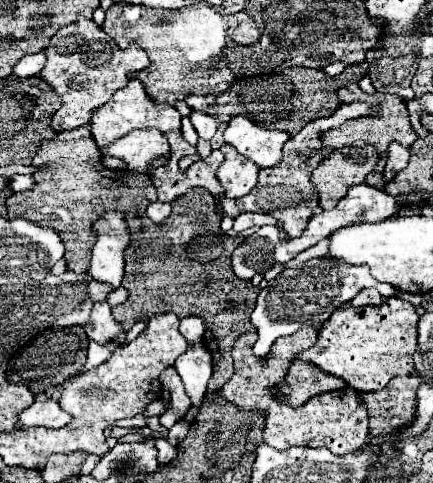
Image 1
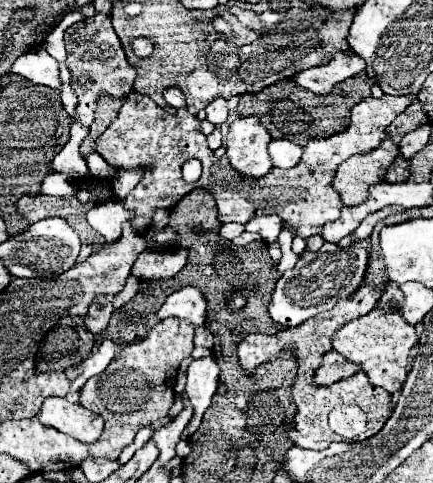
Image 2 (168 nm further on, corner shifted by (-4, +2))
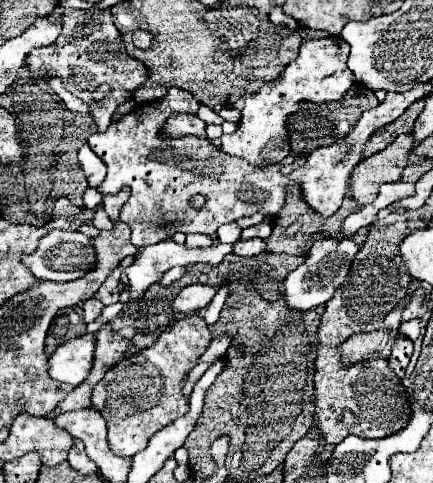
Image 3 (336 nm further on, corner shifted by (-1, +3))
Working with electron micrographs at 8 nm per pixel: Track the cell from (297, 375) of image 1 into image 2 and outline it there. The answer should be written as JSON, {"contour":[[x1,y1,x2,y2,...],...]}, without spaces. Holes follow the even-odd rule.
{"contour":[[332,350,332,352,324,354,324,364,316,370,314,382,318,386,328,386,342,378,354,376,358,370,360,370,358,364,350,364,350,360,346,360,344,356,338,356,338,352]]}

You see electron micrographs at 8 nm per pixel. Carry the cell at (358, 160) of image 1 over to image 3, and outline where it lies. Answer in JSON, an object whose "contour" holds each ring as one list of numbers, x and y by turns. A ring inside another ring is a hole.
{"contour":[[397,135,391,145,375,155,363,159,355,165,349,175,349,189,359,205,367,205,375,199,375,191,383,183,393,183,399,179,403,167,407,165,407,155,413,149,411,135]]}

